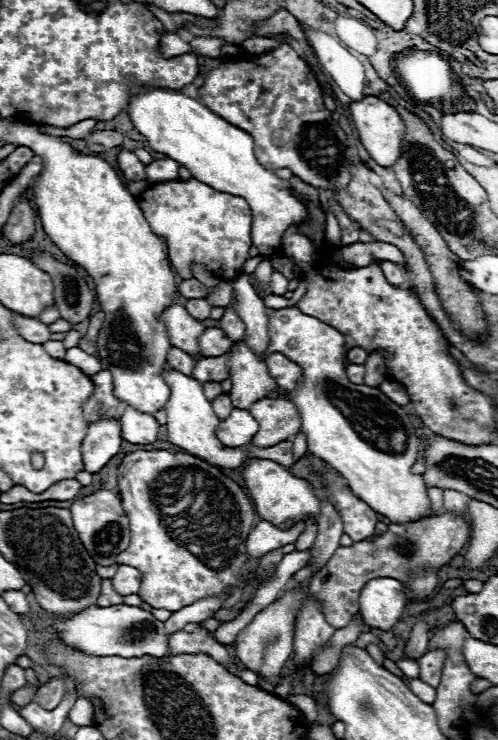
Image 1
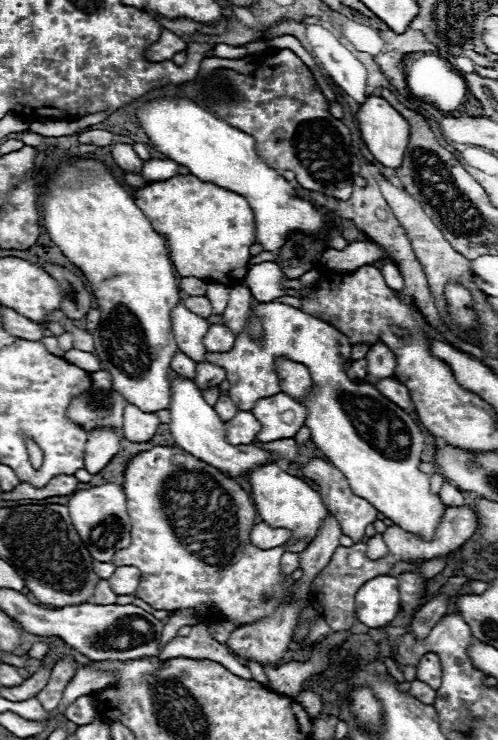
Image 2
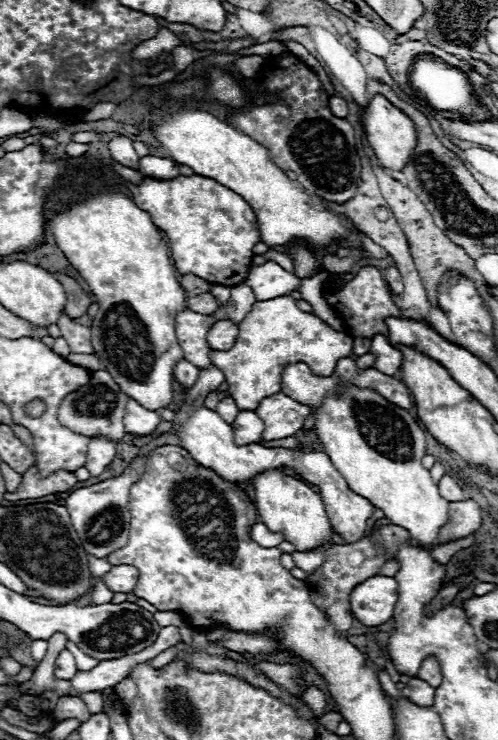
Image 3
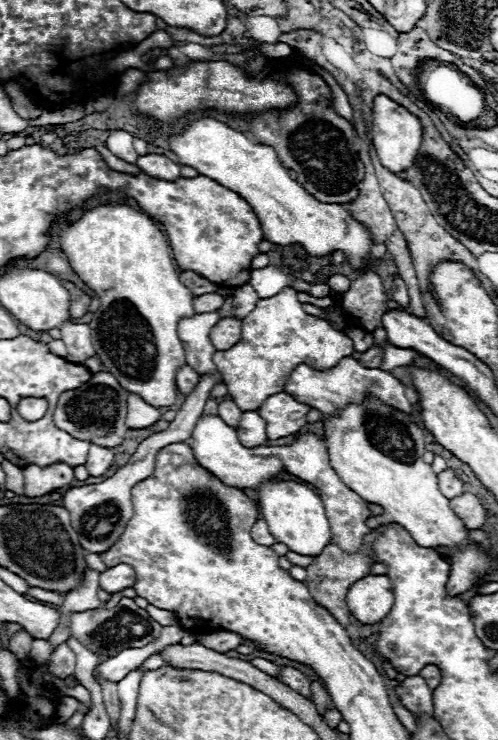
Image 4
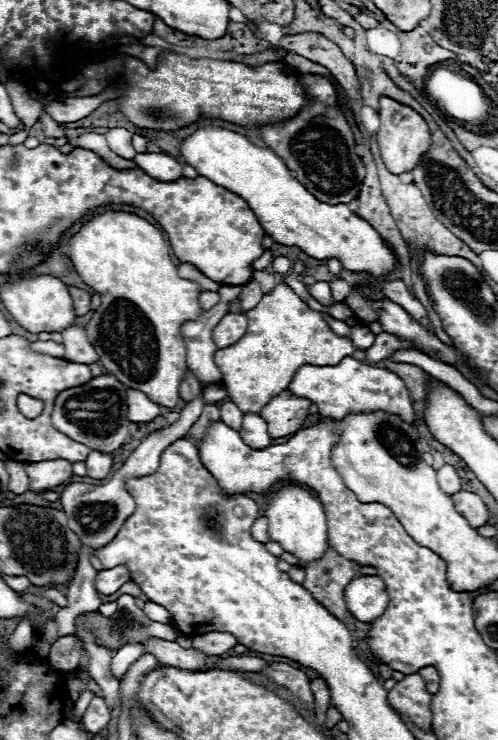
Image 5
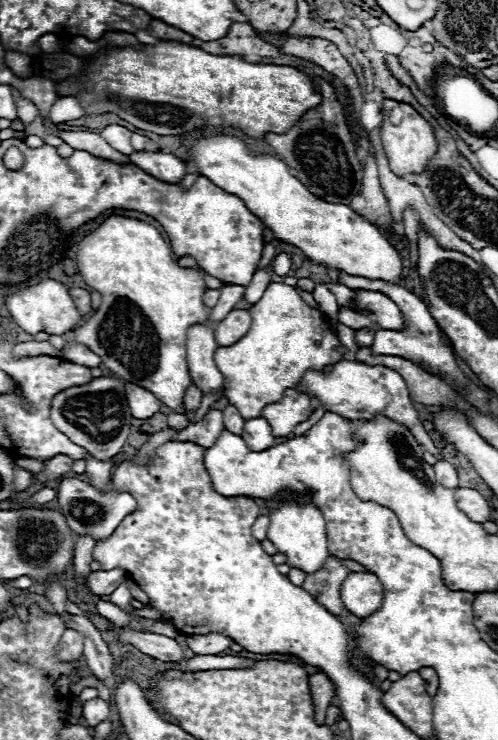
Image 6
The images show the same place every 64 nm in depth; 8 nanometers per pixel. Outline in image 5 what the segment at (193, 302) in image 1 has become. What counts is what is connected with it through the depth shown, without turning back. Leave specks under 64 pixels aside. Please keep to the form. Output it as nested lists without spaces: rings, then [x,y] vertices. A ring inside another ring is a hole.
[[[202,292],[198,302],[200,302],[202,310],[210,310],[212,306],[216,306],[216,302],[220,302],[220,296],[218,296],[218,292]]]

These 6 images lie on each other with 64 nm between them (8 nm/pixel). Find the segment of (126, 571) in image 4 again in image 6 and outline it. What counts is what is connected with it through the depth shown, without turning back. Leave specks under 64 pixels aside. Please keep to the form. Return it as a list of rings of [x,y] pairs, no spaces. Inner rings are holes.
[[[112,568],[112,570],[98,570],[88,576],[88,588],[98,594],[98,596],[108,596],[112,594],[124,580],[126,572],[122,568]]]

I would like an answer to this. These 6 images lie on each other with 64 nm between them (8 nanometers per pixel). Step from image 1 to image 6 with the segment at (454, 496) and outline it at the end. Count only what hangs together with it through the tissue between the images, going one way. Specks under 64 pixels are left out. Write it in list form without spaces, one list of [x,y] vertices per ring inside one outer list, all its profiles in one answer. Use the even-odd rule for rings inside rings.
[[[436,462],[434,464],[434,470],[436,470],[436,480],[442,484],[442,486],[448,486],[452,490],[458,488],[458,476],[456,476],[456,470],[450,462]]]

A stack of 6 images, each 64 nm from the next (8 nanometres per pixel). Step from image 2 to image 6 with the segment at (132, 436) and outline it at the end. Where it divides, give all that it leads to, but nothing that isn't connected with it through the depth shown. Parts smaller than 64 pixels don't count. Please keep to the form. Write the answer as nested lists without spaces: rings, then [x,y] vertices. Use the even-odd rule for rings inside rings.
[[[126,384],[126,398],[128,398],[128,406],[130,406],[130,414],[138,420],[150,418],[156,412],[160,412],[160,402],[144,388],[134,386],[134,384]]]

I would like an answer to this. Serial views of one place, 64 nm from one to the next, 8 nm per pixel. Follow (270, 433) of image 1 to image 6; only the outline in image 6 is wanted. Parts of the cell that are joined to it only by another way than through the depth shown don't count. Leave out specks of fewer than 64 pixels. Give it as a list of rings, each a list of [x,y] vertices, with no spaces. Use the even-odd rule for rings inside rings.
[[[288,388],[280,402],[268,404],[262,410],[262,418],[268,420],[274,436],[288,436],[294,432],[296,424],[308,420],[312,414],[310,408],[310,396],[300,394],[292,388]]]

